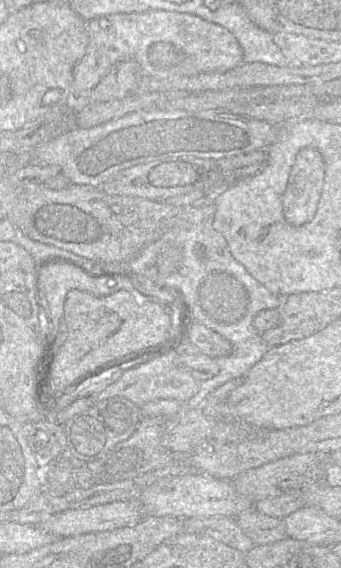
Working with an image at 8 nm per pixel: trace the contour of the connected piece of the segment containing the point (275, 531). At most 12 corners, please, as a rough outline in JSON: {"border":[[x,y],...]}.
{"border":[[252,508],[235,520],[255,546],[287,538],[284,518]]}

